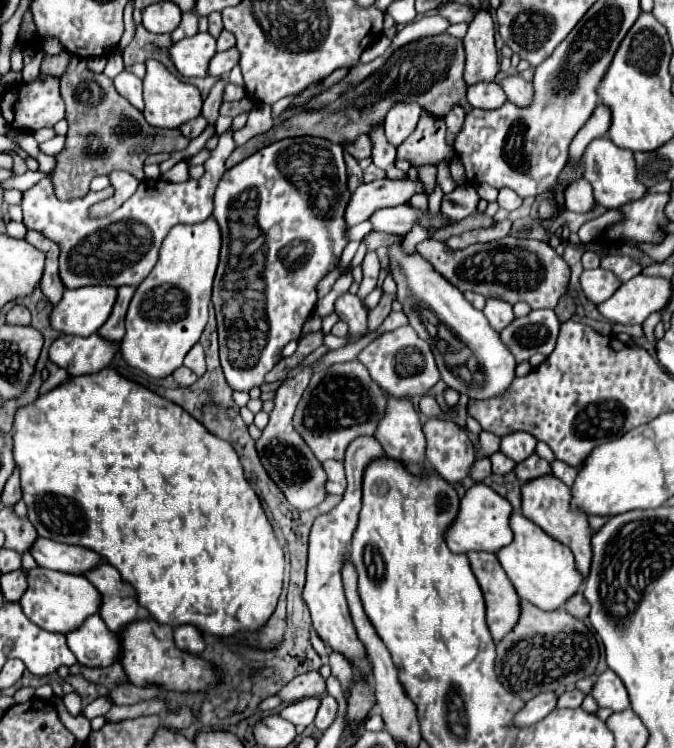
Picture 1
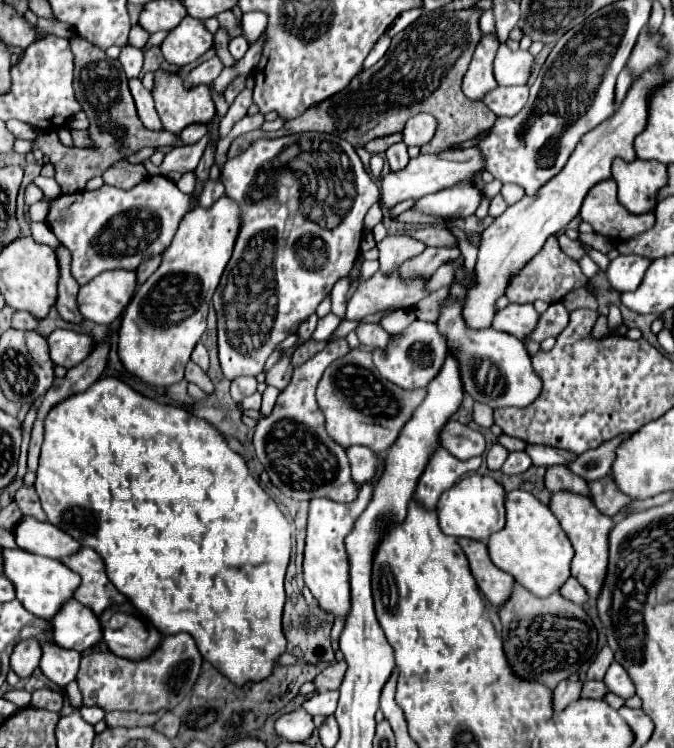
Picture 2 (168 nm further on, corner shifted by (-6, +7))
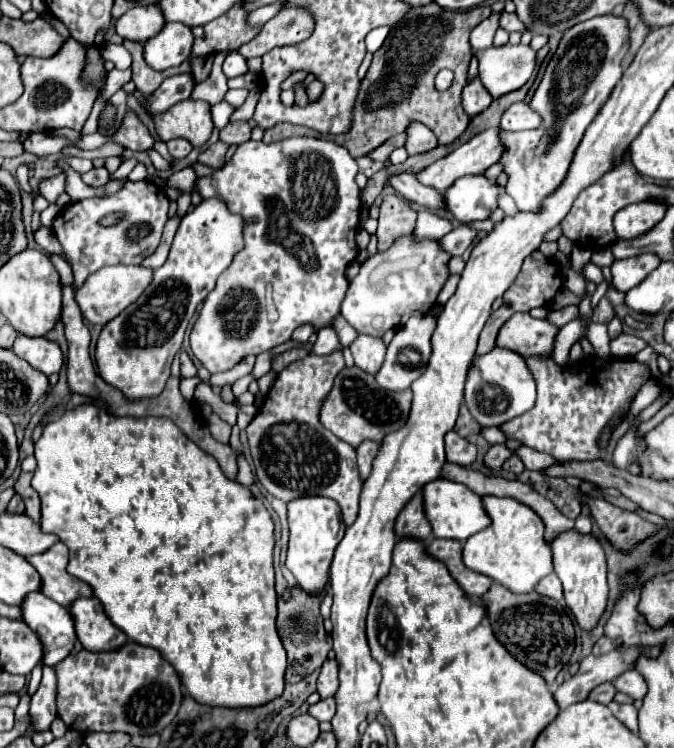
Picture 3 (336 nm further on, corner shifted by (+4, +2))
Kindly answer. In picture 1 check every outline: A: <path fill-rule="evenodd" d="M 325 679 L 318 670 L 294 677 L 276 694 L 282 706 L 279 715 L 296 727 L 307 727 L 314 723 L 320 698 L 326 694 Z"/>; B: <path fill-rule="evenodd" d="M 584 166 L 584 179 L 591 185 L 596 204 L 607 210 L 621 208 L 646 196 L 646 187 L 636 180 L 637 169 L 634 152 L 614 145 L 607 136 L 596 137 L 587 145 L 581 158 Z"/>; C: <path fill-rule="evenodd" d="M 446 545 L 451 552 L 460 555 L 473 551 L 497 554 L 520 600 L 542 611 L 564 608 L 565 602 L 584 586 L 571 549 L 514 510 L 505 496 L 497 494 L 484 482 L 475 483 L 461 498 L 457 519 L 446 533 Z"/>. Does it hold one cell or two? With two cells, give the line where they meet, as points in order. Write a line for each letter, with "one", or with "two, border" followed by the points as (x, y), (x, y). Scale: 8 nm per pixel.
A: two, border (319, 698), (317, 696), (307, 696), (283, 705)
B: one
C: two, border (514, 510), (509, 518), (513, 538), (496, 553)

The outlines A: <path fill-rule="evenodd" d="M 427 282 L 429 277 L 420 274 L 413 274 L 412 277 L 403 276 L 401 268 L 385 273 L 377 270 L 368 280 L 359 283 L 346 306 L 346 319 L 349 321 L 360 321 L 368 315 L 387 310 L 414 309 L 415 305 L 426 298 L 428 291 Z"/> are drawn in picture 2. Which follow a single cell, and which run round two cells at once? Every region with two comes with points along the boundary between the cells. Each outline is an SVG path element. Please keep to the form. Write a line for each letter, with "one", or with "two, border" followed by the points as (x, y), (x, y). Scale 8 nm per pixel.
A: one

